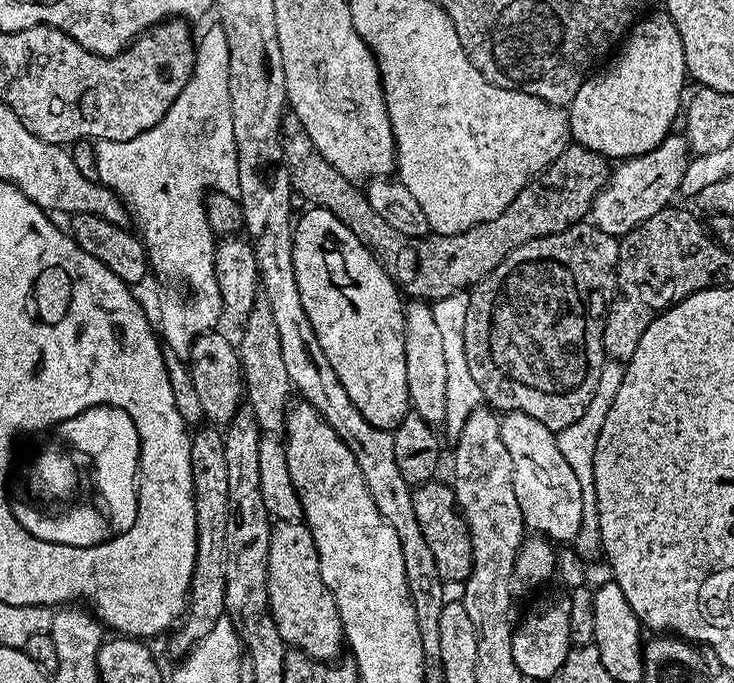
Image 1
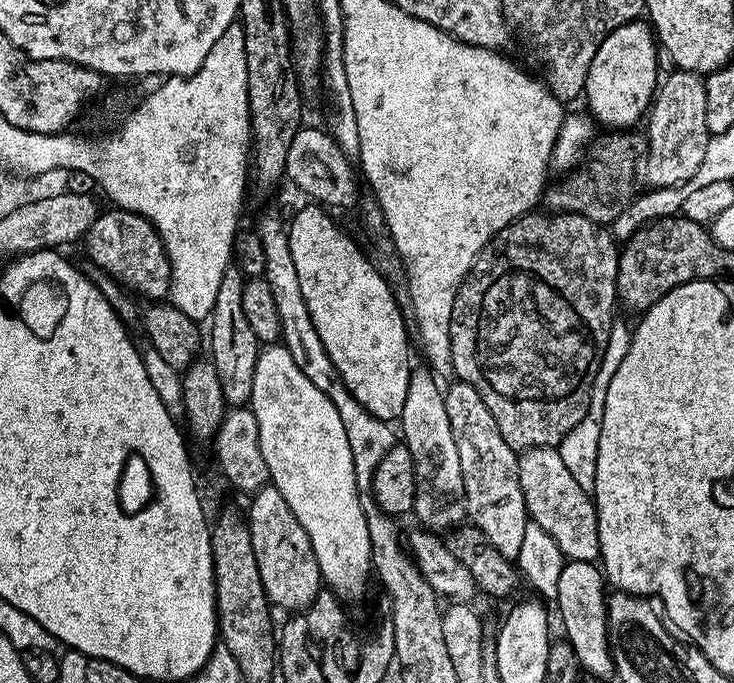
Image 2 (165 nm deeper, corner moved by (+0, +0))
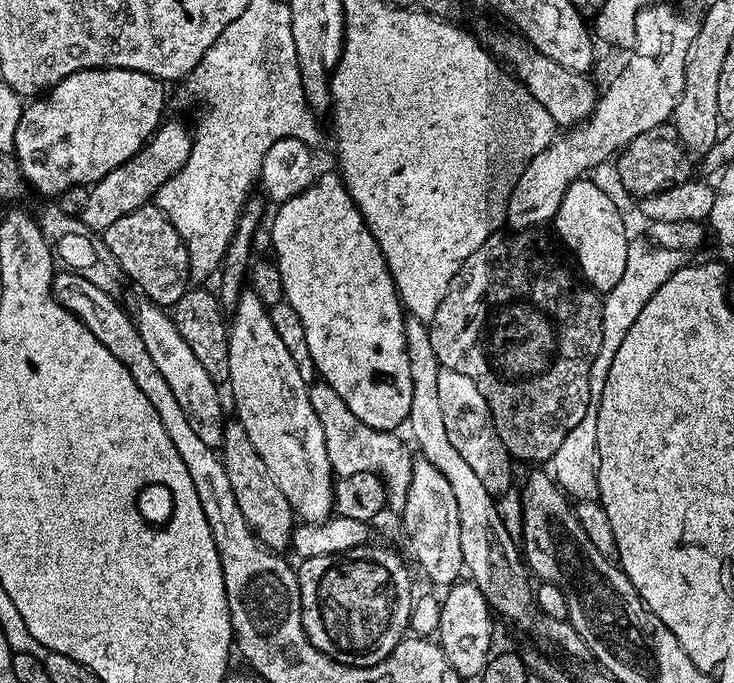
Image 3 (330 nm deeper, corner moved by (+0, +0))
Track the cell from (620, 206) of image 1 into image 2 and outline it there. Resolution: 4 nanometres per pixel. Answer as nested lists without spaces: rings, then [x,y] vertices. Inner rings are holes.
[[[672,70],[668,77],[659,81],[656,95],[652,97],[650,111],[646,116],[646,124],[648,120],[648,140],[646,136],[646,155],[642,160],[642,180],[644,180],[649,189],[653,188],[669,188],[670,186],[678,186],[685,184],[690,178],[694,178],[694,174],[698,174],[698,166],[702,166],[702,158],[706,154],[706,146],[708,145],[708,137],[710,135],[708,127],[706,126],[706,86],[704,85],[705,77],[698,72],[682,72],[679,70]]]

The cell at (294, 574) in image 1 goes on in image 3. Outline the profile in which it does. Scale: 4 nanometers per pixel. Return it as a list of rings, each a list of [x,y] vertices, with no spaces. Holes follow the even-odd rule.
[[[228,422],[224,425],[224,446],[222,459],[226,466],[226,474],[230,474],[230,486],[234,489],[234,498],[238,498],[238,510],[246,518],[254,535],[267,548],[284,550],[291,545],[294,531],[294,513],[290,502],[286,502],[286,494],[278,490],[278,482],[274,482],[274,474],[266,470],[266,462],[254,450],[254,442],[246,434],[239,422]]]

